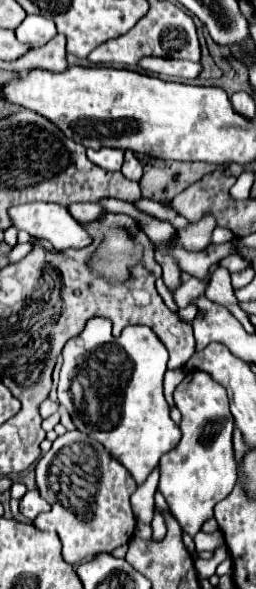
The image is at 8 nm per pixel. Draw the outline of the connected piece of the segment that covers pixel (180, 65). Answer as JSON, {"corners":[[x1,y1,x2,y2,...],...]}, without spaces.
{"corners":[[143,57,139,61,139,67,145,71,153,73,163,73,163,75,173,75,173,77,183,77,183,79,195,79,201,71,199,63,187,61,187,59,169,59,169,57]]}

